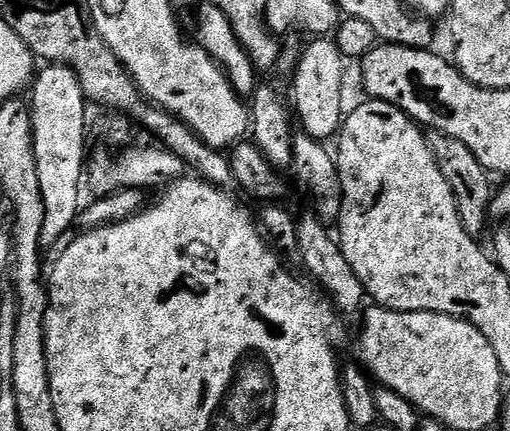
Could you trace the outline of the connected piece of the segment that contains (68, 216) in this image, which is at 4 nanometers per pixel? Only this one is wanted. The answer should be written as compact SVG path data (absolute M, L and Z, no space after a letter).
M65 64L43 65L32 79L29 94L32 152L36 156L36 177L40 179L40 196L44 204L44 232L40 232L40 240L43 247L50 248L58 241L61 243L71 233L70 229L75 229L78 215L84 209L82 190L84 194L84 175L88 170L88 103L85 92L80 88L76 72Z

